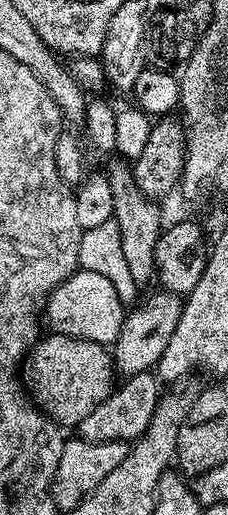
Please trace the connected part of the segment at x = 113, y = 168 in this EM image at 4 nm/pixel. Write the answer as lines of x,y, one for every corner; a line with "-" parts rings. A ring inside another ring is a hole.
117,158
104,168
105,175
110,178
112,198
114,199
114,219
118,222
118,229
124,246
124,260
128,262
128,270
132,270
135,285
141,286
149,280
155,279
154,251
156,242
162,236
164,221
157,203
151,202
138,186
134,184
134,173
131,165
125,159

